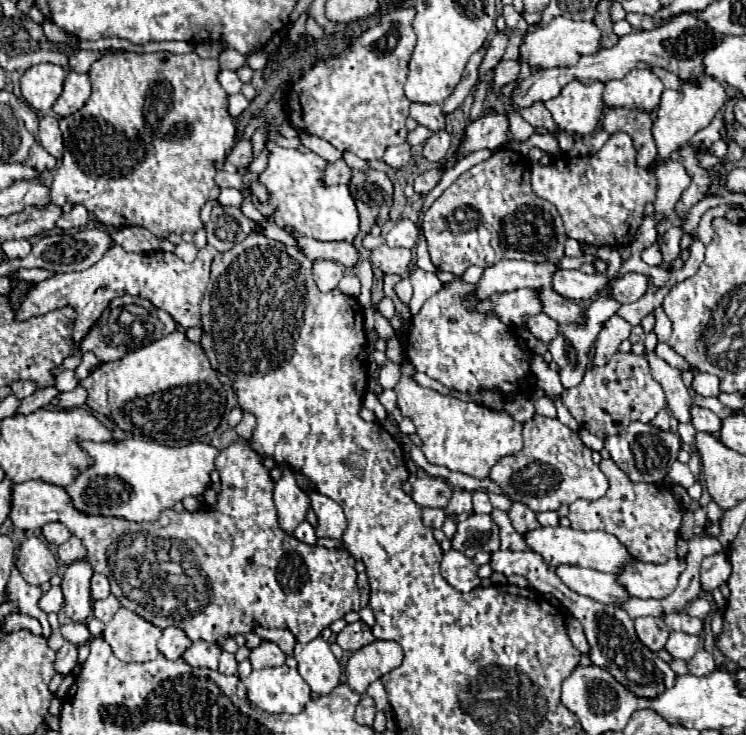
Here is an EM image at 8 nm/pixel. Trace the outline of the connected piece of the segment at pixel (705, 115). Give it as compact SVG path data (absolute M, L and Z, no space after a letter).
M703 76L699 86L685 82L681 90L665 90L661 94L661 104L655 110L655 118L653 118L653 126L651 126L651 134L653 134L653 138L657 142L657 150L659 150L657 160L665 162L665 160L669 160L669 156L675 150L685 146L693 138L695 132L703 130L713 120L713 116L721 110L725 100L727 100L727 94L725 94L723 86L717 80L713 80L711 76Z

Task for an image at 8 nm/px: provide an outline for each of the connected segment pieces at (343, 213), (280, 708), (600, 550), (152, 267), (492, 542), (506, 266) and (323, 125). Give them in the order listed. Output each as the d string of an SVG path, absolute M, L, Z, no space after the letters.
M265 122L261 126L267 134L267 168L259 174L259 182L269 192L269 202L273 204L273 216L269 216L269 222L277 224L279 228L285 228L285 232L295 236L307 236L315 240L345 240L353 242L359 232L359 214L355 208L355 200L349 192L349 186L327 186L323 182L323 172L327 168L327 160L313 154L301 154L295 148L283 148L275 140L279 138L279 132L273 124Z
M289 666L253 670L243 683L251 704L271 714L297 714L311 698L309 684Z
M537 528L533 532L525 534L525 542L529 544L529 548L537 554L543 556L543 560L547 564L553 566L561 566L561 564L569 564L569 566L581 566L581 568L593 568L599 572L623 572L625 566L633 564L635 558L629 554L629 550L613 536L601 530L593 530L593 532L581 532L581 530L573 530L573 528Z
M207 244L199 250L197 258L191 264L185 264L181 258L177 258L173 252L145 252L145 254L131 254L125 252L121 246L113 246L105 252L105 256L93 264L87 270L81 272L69 272L69 274L55 274L53 278L33 284L33 288L27 292L25 300L17 308L17 318L27 320L31 316L41 316L51 310L73 306L77 310L73 340L75 346L85 338L89 328L95 324L95 320L103 314L103 310L109 306L109 302L117 296L131 294L131 296L143 296L151 300L157 308L169 312L173 320L183 326L201 326L201 314L199 304L205 294L205 286L209 280L209 268L213 258L217 256L217 250Z
M471 514L457 524L457 534L451 540L453 548L469 558L477 552L497 552L499 542L499 528L491 520L491 514Z
M503 260L495 266L485 268L477 282L475 298L485 300L497 292L513 292L519 288L551 288L551 276L557 272L553 262L525 262L525 260Z
M397 8L381 16L379 24L363 32L357 42L345 48L337 58L315 64L293 86L287 98L291 124L313 136L331 142L341 152L353 152L363 160L379 160L389 146L407 140L405 120L409 100L403 84L409 72L409 60L417 42L411 28L415 8Z

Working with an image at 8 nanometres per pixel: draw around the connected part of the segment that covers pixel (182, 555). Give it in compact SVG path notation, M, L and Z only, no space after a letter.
M235 442L229 448L219 452L219 456L215 460L215 466L217 466L217 472L221 474L221 484L223 484L223 488L221 488L221 492L217 496L217 506L215 508L207 508L207 510L199 510L199 512L193 512L193 514L187 512L187 510L181 512L181 514L177 514L173 510L165 510L157 522L129 522L129 520L121 520L121 518L115 518L115 516L89 516L89 514L77 512L77 508L73 508L65 488L55 486L55 484L47 484L43 480L31 480L31 482L23 482L23 484L15 484L13 486L11 520L21 530L37 530L37 528L41 528L41 526L45 526L47 522L53 522L53 520L59 520L61 524L65 524L69 528L69 532L73 536L77 536L83 542L83 546L87 548L87 560L93 566L93 570L107 576L107 580L111 584L111 594L121 602L123 608L135 612L137 616L145 618L147 622L155 624L161 630L167 628L167 626L177 626L177 628L185 630L185 634L193 642L205 640L205 642L221 644L225 636L247 634L247 632L253 630L253 622L259 622L263 628L287 628L287 630L293 632L297 642L305 644L305 642L311 642L313 638L317 638L323 628L327 628L331 622L343 618L347 612L351 612L351 610L359 612L361 608L359 608L359 588L355 584L355 580L357 580L355 560L353 560L353 556L345 548L329 550L329 548L323 548L323 546L317 546L317 544L309 546L309 544L301 544L297 538L293 538L289 534L287 534L287 548L283 548L283 544L285 544L285 532L279 528L277 510L275 510L275 504L273 504L273 486L275 486L275 482L269 478L269 470L261 464L259 454L253 452L253 448L249 444Z

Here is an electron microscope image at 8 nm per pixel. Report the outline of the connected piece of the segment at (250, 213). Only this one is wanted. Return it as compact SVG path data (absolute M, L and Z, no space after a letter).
M247 198L247 200L245 200L245 204L241 206L241 212L243 212L243 214L249 218L249 220L253 220L253 222L257 224L257 230L261 232L261 228L265 226L265 222L267 222L267 220L265 220L265 216L261 216L261 212L259 212L259 210L253 206L251 198Z

